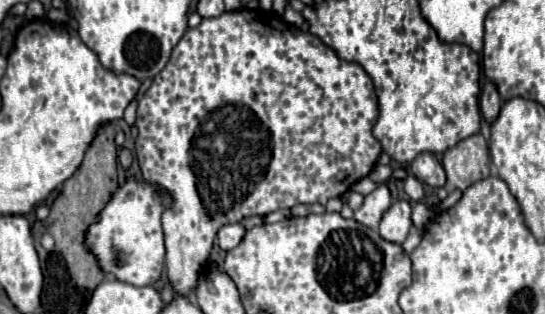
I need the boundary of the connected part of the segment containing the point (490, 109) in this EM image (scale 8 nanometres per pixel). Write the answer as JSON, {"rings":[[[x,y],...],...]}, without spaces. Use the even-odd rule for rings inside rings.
{"rings":[[[485,83],[483,85],[483,93],[481,93],[481,103],[479,105],[481,105],[483,117],[491,125],[495,121],[495,117],[499,115],[499,109],[501,109],[501,97],[499,97],[499,93],[497,93],[493,83]]]}

